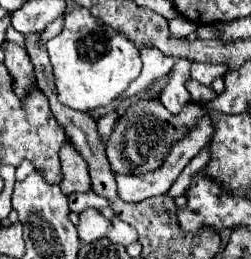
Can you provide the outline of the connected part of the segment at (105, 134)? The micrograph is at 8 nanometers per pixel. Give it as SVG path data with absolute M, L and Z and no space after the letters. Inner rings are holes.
M111 110L109 114L101 116L101 120L97 120L97 128L99 128L99 138L103 140L103 144L107 144L107 140L109 140L109 134L111 134L111 128L113 128L113 124L115 124L115 120L117 120L117 118L119 118L117 110Z

